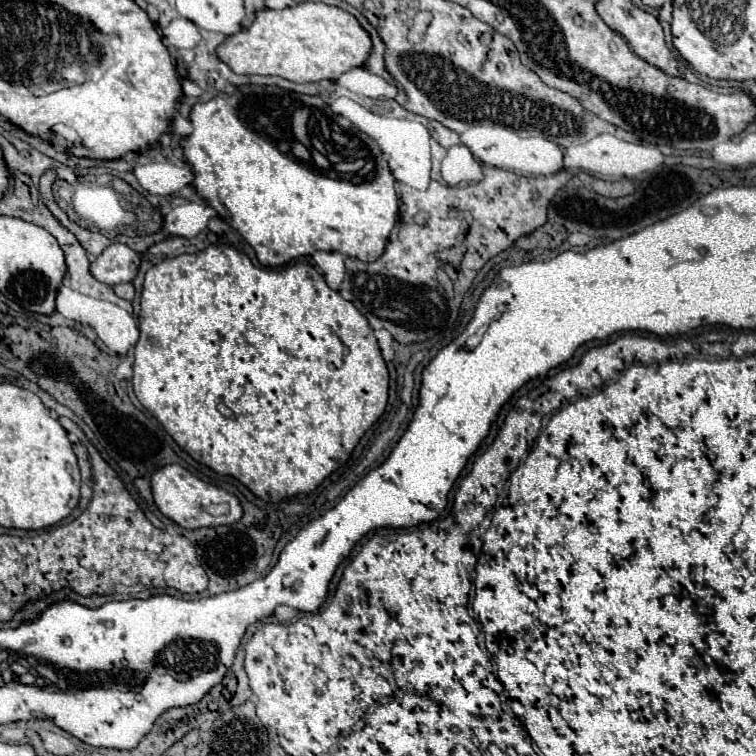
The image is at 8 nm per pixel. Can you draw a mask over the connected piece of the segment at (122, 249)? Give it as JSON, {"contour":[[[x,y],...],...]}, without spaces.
{"contour":[[[111,243],[101,255],[91,261],[91,273],[97,281],[107,285],[129,283],[137,277],[141,257],[121,243]]]}

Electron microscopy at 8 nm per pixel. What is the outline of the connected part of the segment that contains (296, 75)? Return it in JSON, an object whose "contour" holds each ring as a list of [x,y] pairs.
{"contour":[[[301,3],[283,11],[259,11],[255,23],[227,37],[217,53],[239,75],[277,75],[293,83],[319,83],[337,81],[349,69],[361,67],[371,49],[371,35],[345,9]]]}

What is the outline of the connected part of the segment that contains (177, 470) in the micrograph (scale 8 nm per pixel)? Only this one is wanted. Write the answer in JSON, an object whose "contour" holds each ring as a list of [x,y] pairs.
{"contour":[[[175,463],[165,465],[165,467],[157,469],[157,473],[153,473],[151,493],[153,493],[155,505],[159,507],[159,511],[165,517],[173,519],[183,529],[231,525],[235,521],[239,521],[243,515],[243,509],[241,509],[237,497],[233,497],[231,493],[227,493],[221,487],[215,487],[211,483],[201,481],[199,477],[191,475],[187,469],[183,469],[181,465],[175,465]]]}

